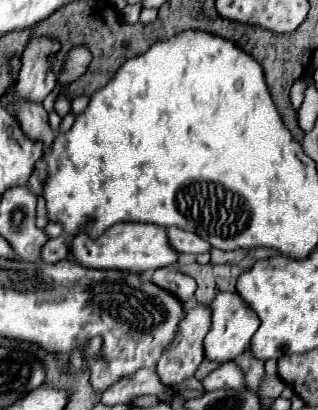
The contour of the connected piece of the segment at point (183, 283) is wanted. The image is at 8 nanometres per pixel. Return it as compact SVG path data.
M172 265L156 269L156 271L154 271L154 275L152 275L152 279L154 279L154 283L158 283L158 285L166 287L168 291L178 293L178 299L182 299L184 303L186 303L186 301L190 301L190 299L194 297L196 281L194 281L190 275L186 275L186 273L178 271L178 269L176 269L176 267L172 267Z

